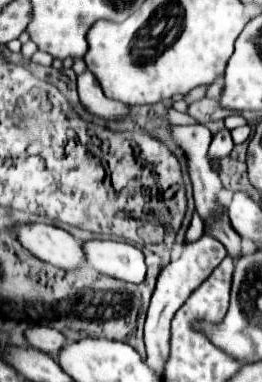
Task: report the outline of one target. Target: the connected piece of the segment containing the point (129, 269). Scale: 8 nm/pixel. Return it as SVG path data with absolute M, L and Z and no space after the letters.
M86 240L82 242L84 260L94 270L124 282L142 282L146 276L144 254L122 240Z

